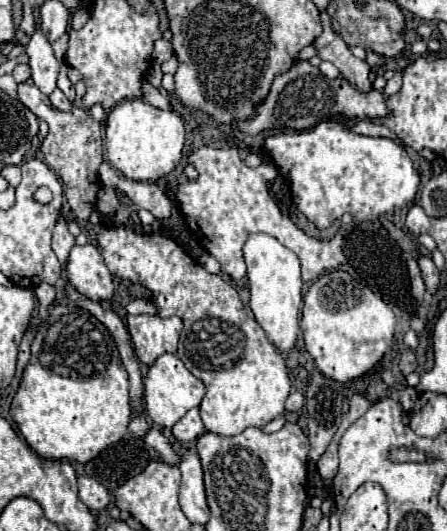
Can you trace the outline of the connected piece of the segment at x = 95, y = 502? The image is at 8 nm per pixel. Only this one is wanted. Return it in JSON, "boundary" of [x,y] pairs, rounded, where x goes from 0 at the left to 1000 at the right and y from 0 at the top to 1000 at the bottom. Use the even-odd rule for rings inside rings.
{"boundary":[[[177,898],[177,940],[204,959],[226,962],[244,947],[244,925],[208,898]]]}

